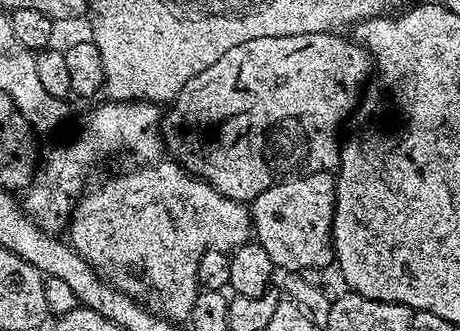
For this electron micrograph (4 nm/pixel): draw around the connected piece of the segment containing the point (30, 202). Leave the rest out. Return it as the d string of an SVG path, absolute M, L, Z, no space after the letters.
M106 100L106 103L96 107L87 116L78 136L61 149L56 148L51 152L44 173L39 173L37 180L25 193L26 198L23 197L22 206L26 214L47 233L63 233L77 209L80 195L85 191L84 186L95 170L98 158L125 151L136 156L141 163L153 164L163 157L166 149L159 128L161 119L161 107L152 102Z

